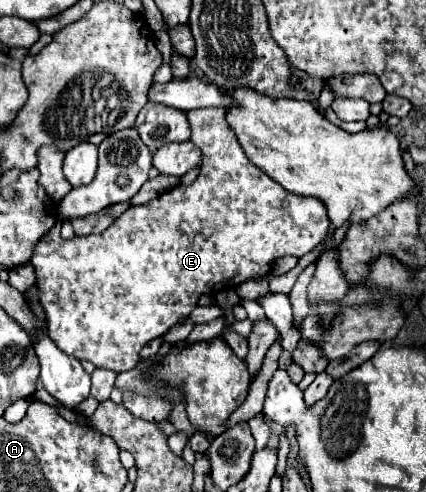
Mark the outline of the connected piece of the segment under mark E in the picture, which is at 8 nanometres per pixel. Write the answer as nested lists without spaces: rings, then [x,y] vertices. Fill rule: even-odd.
[[[197,108],[197,110],[187,112],[187,118],[189,118],[189,124],[191,124],[191,142],[195,146],[199,146],[199,150],[203,152],[201,174],[197,176],[197,180],[191,186],[177,186],[177,188],[167,190],[161,196],[149,200],[147,204],[129,208],[123,216],[119,216],[115,220],[115,224],[111,224],[101,234],[91,234],[91,236],[83,236],[83,238],[75,236],[71,240],[63,240],[59,236],[61,222],[57,222],[55,228],[51,228],[51,232],[47,232],[39,240],[39,244],[35,246],[31,264],[35,268],[35,286],[39,290],[39,302],[41,302],[41,308],[45,312],[45,318],[47,318],[51,340],[67,356],[73,356],[77,360],[89,360],[97,368],[109,368],[109,370],[115,370],[115,372],[131,370],[139,362],[139,348],[143,348],[143,344],[147,344],[153,338],[161,338],[171,326],[185,320],[191,314],[191,310],[197,306],[197,300],[199,300],[201,294],[219,292],[223,288],[235,288],[249,278],[263,278],[271,272],[275,258],[279,258],[283,254],[295,254],[297,258],[301,258],[307,252],[311,252],[325,238],[325,234],[329,230],[329,218],[327,218],[327,210],[323,208],[323,202],[319,202],[315,198],[305,198],[305,196],[291,194],[283,186],[279,186],[275,180],[271,180],[263,170],[259,170],[245,156],[243,148],[239,146],[239,140],[235,138],[235,132],[231,130],[231,126],[225,120],[225,108]]]

